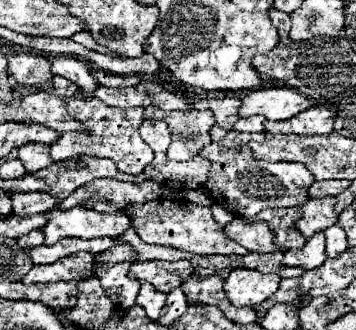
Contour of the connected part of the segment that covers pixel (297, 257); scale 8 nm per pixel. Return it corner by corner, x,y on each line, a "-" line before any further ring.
316,232
314,236
310,236
306,240
304,248
284,252
284,264
286,266
302,266
306,270
312,270
312,268
320,266
324,260
326,260
324,232

